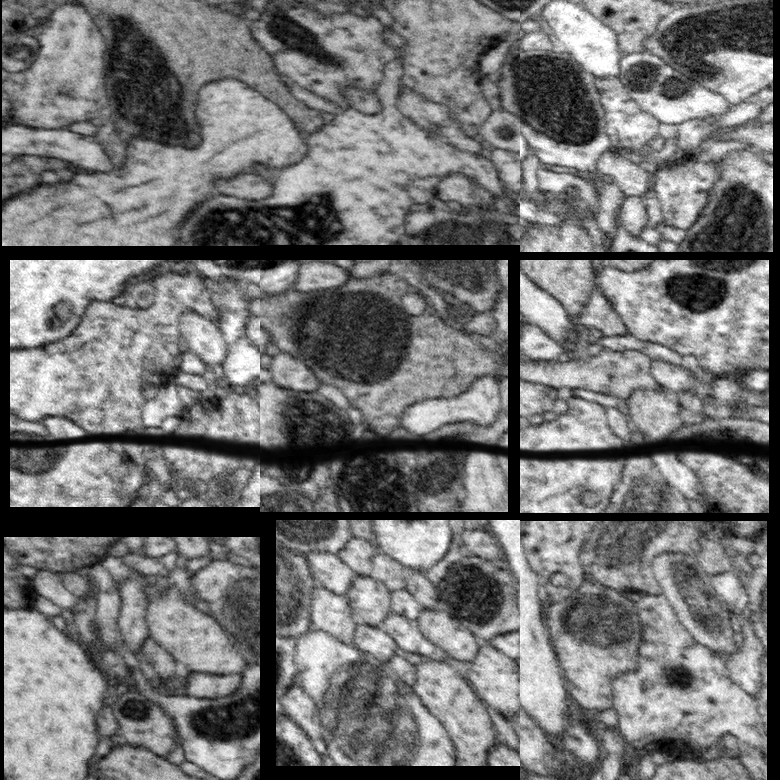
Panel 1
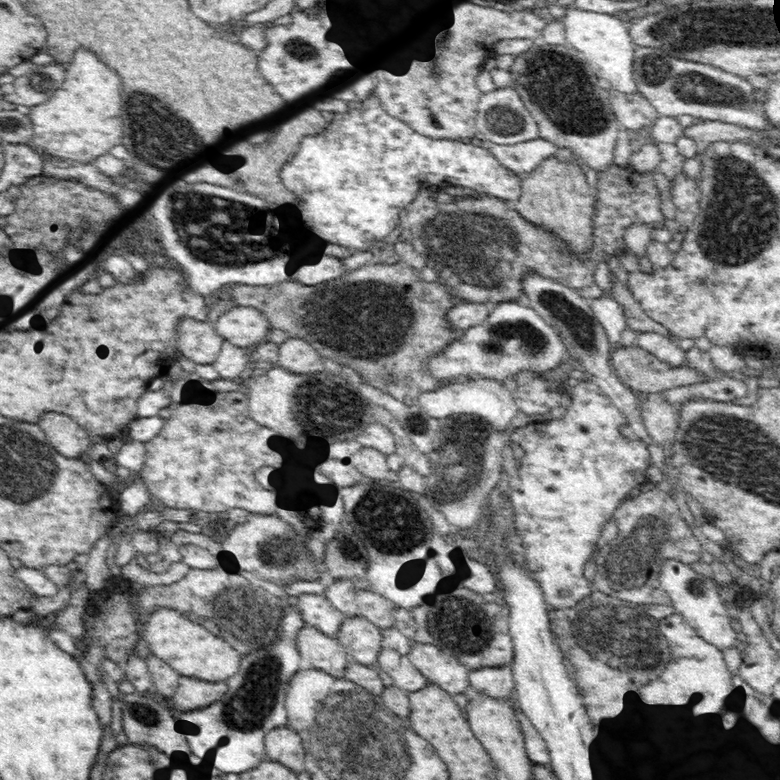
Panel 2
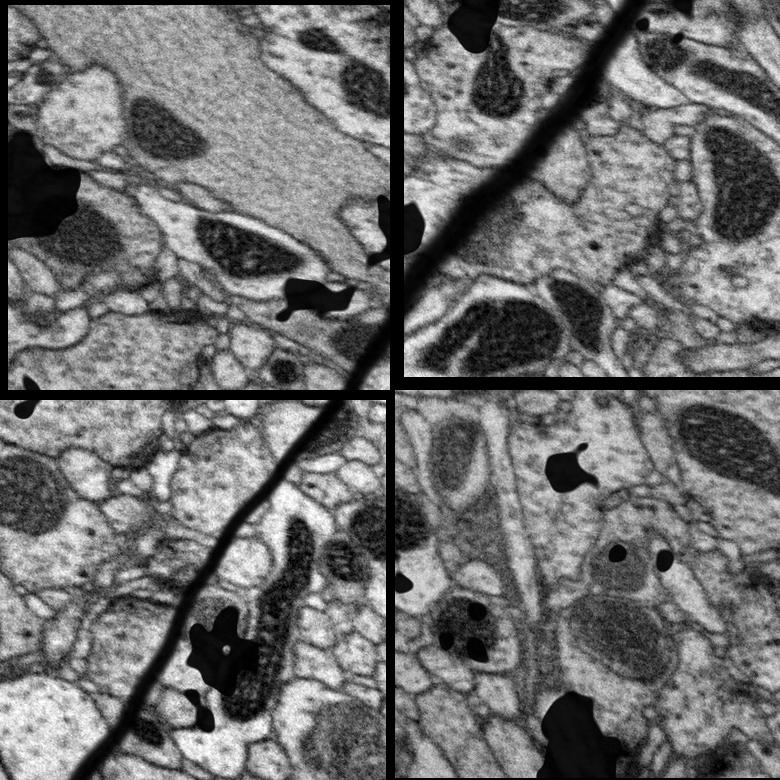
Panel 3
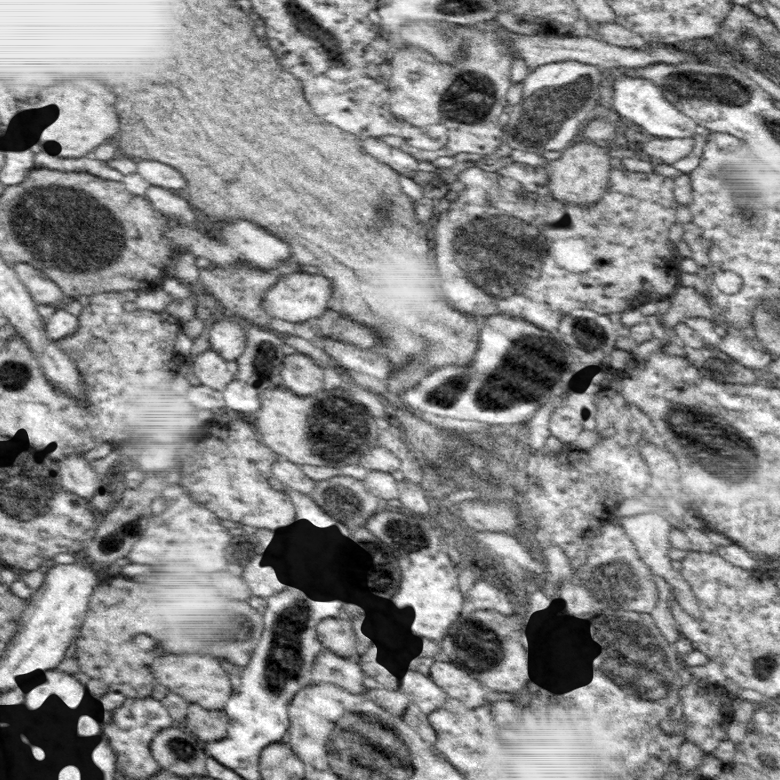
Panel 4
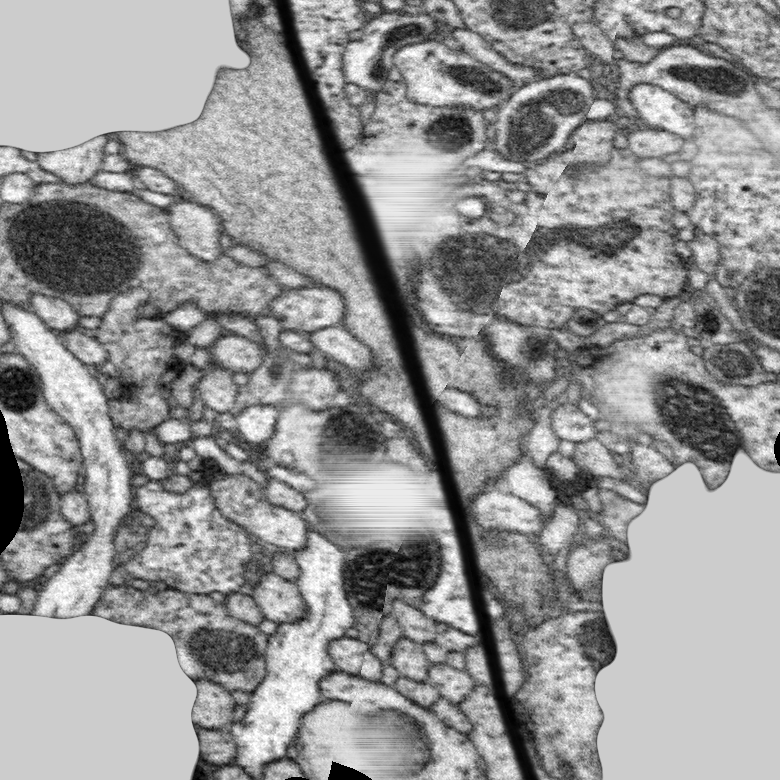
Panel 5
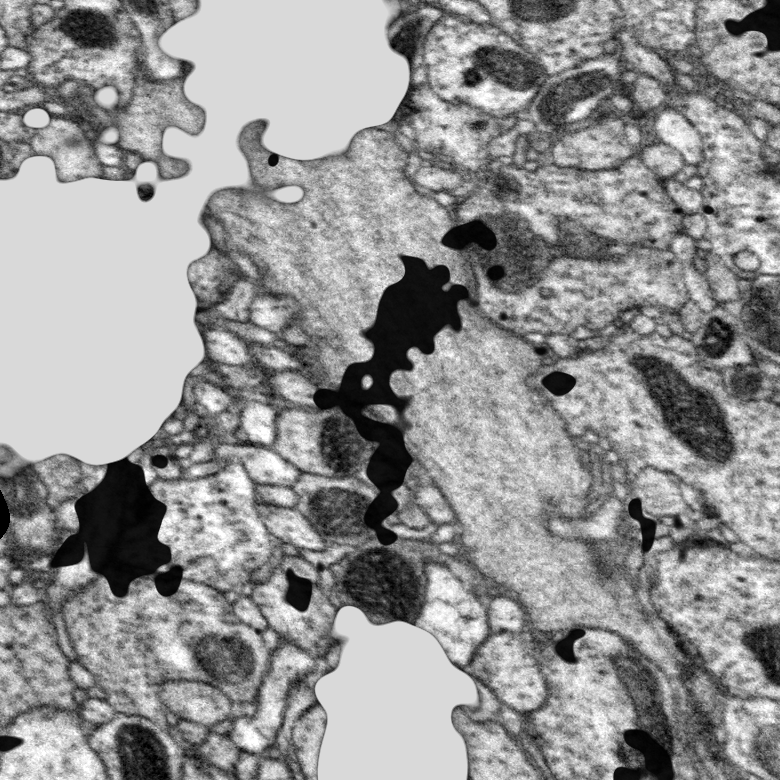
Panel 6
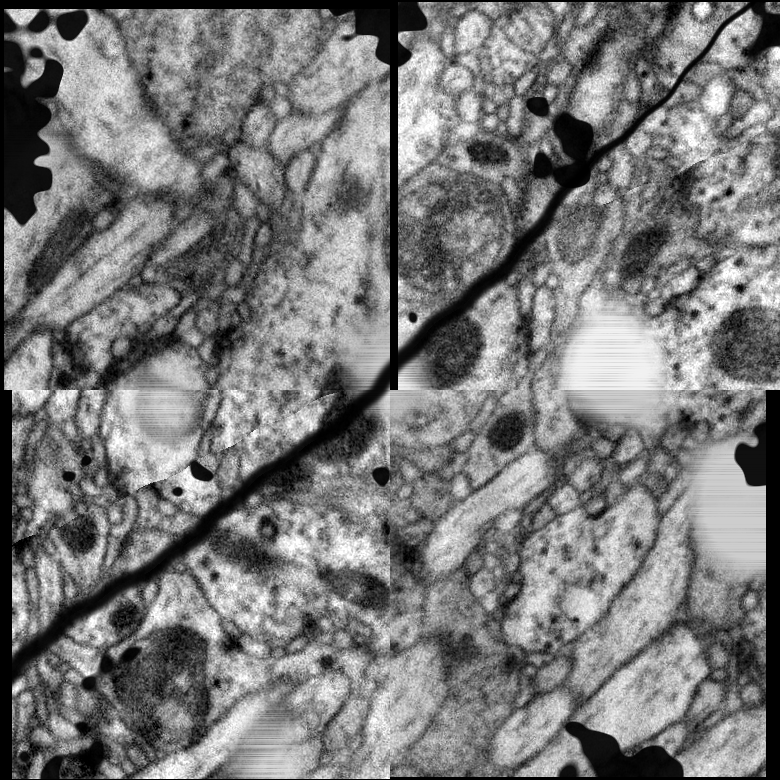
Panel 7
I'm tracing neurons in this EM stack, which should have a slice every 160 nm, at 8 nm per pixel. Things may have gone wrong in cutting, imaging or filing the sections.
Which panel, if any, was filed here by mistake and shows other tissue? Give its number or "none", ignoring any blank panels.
7

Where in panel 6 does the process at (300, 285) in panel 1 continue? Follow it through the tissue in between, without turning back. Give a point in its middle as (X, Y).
(272, 312)

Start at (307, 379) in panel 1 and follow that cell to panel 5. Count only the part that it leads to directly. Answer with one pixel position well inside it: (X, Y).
(317, 388)

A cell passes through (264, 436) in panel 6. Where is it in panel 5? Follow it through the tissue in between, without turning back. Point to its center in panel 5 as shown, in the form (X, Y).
(256, 424)

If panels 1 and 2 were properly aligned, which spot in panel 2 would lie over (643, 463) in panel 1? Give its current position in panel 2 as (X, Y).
(652, 487)

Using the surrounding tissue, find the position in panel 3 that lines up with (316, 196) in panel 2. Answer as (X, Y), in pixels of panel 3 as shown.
(349, 225)

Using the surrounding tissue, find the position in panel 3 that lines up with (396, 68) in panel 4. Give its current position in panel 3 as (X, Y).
(430, 70)

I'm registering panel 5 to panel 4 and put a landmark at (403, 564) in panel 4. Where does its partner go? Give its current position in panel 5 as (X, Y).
(426, 545)

